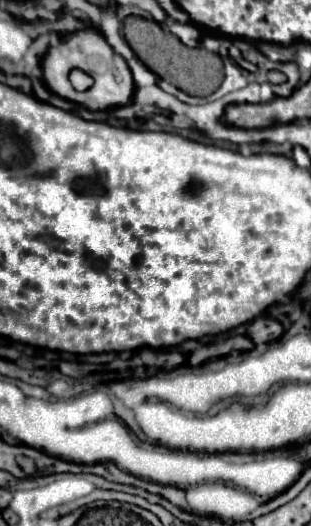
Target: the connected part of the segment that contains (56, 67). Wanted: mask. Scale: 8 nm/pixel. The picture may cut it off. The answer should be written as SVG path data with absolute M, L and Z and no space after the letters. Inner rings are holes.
M93 27L63 35L55 47L47 49L43 63L41 63L41 69L43 69L43 81L51 93L55 93L63 99L81 103L91 111L107 109L107 107L123 107L123 105L129 105L133 99L135 85L133 85L133 77L131 77L131 71L127 67L127 61L115 49L113 49L113 61L111 61L111 45ZM73 67L83 69L87 75L91 75L95 79L95 83L89 91L77 93L73 89L73 85L69 83L69 71Z

